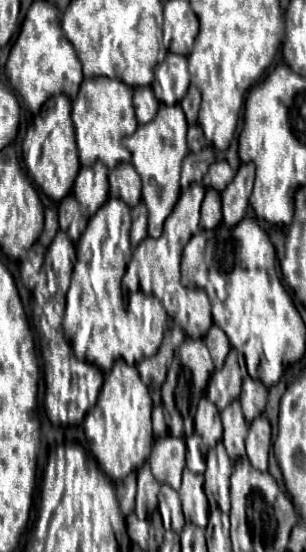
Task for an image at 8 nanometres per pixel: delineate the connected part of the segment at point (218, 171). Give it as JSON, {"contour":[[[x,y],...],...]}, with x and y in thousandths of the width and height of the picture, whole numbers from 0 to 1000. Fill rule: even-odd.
{"contour":[[[739,292],[693,295],[680,313],[673,313],[673,335],[706,342],[706,346],[725,346],[758,324],[765,324],[765,313]]]}

